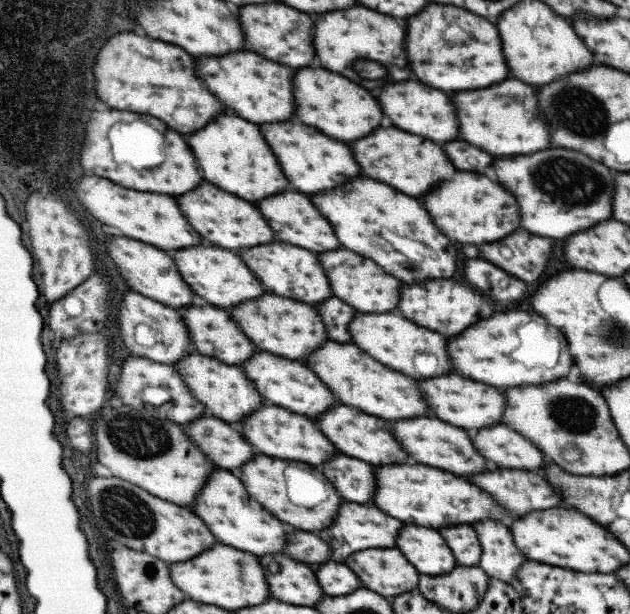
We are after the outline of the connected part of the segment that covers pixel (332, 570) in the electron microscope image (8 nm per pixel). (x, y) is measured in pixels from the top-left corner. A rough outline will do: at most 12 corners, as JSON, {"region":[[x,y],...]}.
{"region":[[340,563],[314,573],[324,596],[343,596],[360,587]]}

